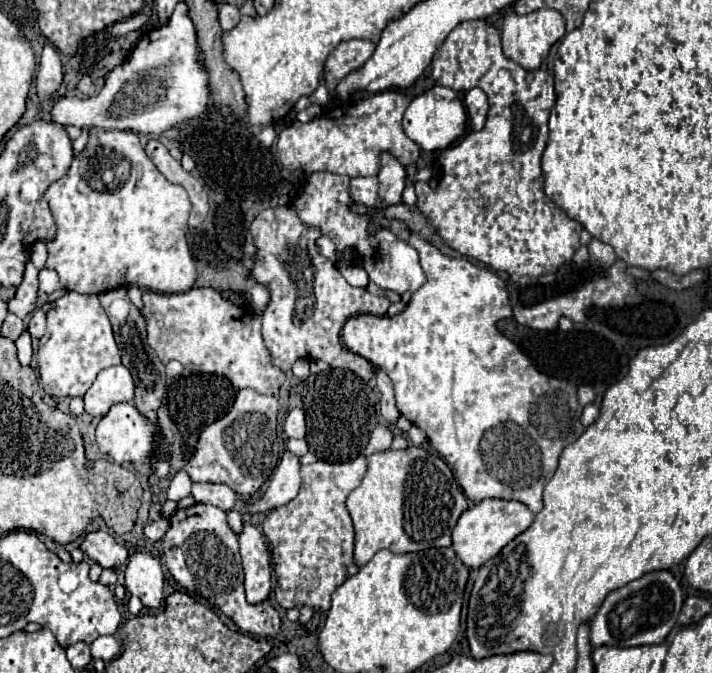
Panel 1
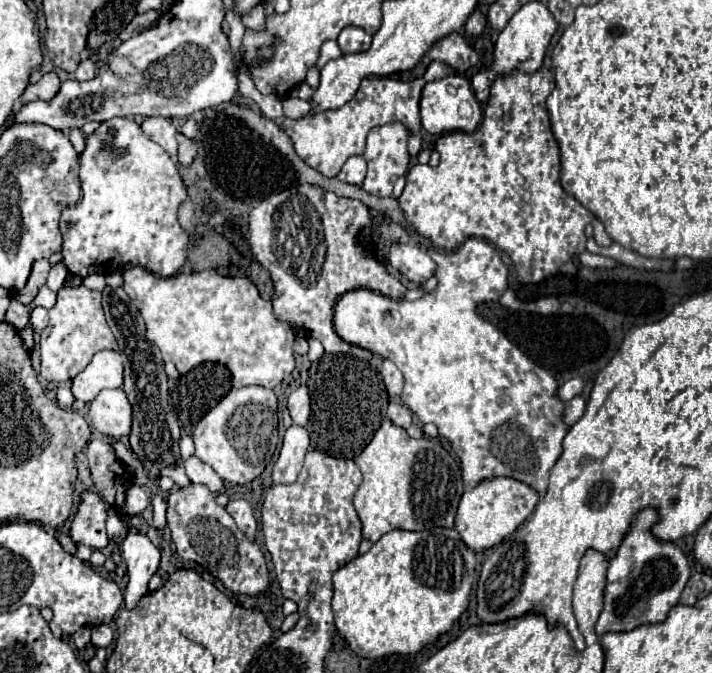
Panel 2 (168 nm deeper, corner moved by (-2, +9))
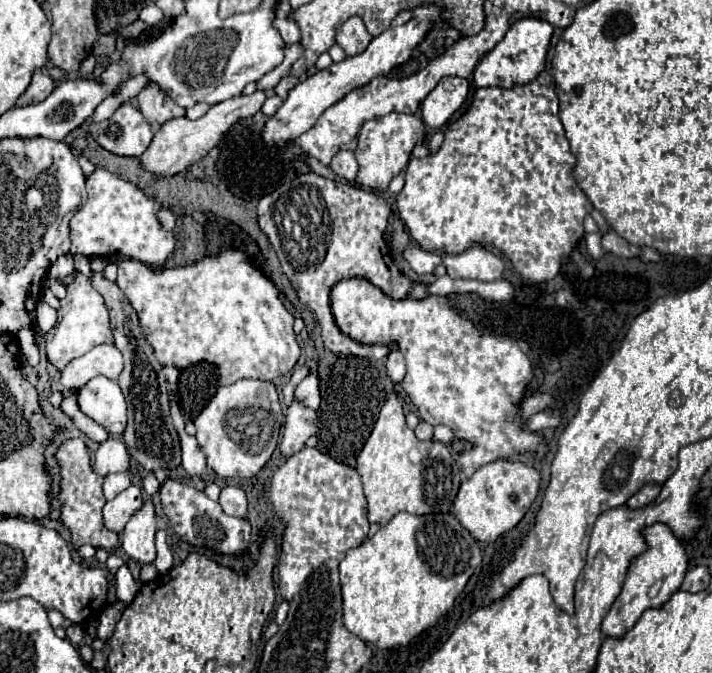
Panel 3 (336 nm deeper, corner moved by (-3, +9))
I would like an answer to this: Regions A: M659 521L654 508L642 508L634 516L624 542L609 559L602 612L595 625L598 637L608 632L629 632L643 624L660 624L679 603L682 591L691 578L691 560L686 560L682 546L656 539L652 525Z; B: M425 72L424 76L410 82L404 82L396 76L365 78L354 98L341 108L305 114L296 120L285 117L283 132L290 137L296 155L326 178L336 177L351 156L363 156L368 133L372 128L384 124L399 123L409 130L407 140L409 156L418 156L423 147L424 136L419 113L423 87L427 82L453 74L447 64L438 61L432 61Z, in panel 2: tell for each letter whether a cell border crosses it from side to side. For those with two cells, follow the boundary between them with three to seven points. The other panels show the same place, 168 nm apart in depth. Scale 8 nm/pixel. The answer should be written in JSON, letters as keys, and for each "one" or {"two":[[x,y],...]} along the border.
{"A":"one","B":"one"}

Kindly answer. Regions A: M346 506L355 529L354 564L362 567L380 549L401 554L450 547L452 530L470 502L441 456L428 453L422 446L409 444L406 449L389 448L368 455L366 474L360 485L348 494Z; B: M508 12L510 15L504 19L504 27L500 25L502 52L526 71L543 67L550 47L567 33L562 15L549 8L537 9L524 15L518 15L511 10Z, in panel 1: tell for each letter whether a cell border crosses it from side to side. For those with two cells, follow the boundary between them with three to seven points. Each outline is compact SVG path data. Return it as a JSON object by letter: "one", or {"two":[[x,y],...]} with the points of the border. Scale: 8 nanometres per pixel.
{"A":"one","B":"one"}

